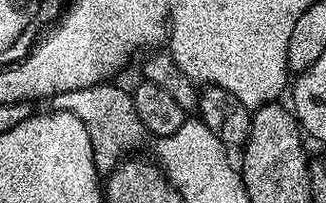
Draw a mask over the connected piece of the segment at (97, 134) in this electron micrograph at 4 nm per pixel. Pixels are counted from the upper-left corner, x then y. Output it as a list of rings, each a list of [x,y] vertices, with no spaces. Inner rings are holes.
[[[113,84],[88,86],[71,92],[52,95],[51,106],[55,110],[66,110],[77,114],[79,120],[87,128],[91,140],[91,148],[95,156],[98,171],[105,172],[122,161],[144,138],[147,131],[135,112],[132,93],[128,89],[120,90]],[[129,150],[129,151],[128,151]]]

